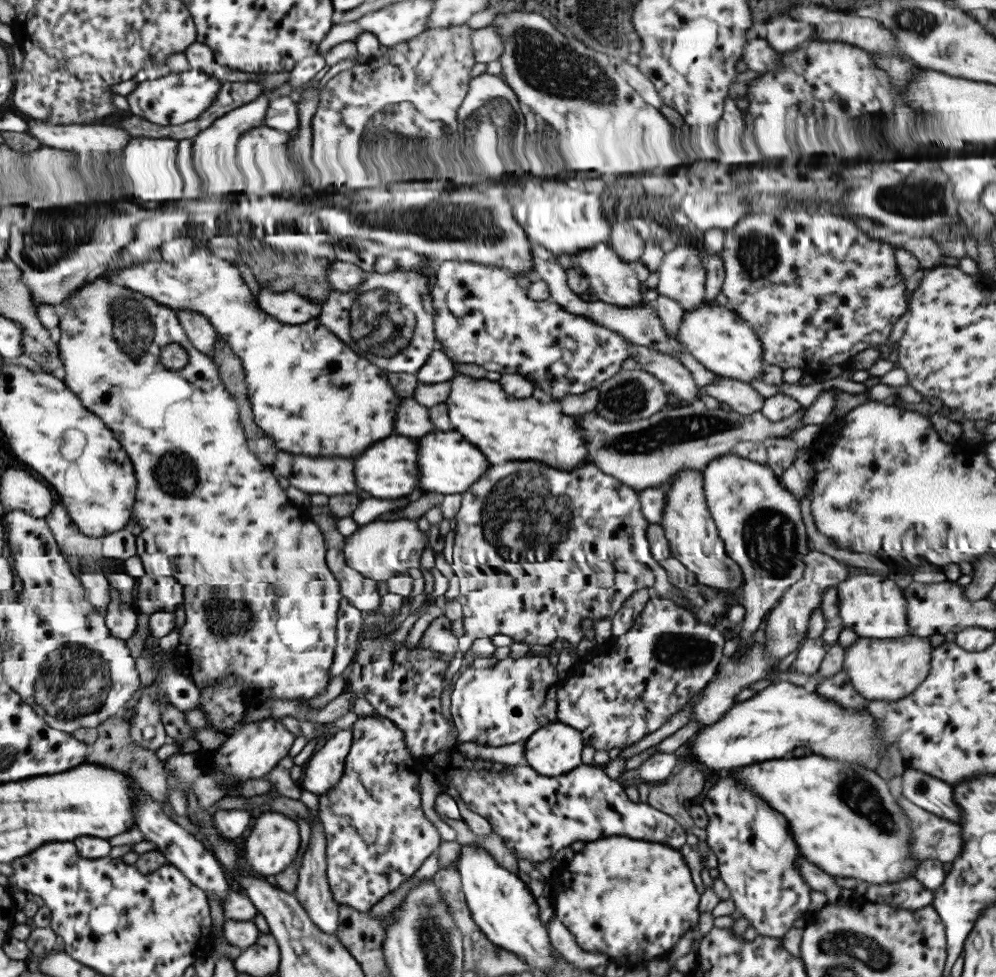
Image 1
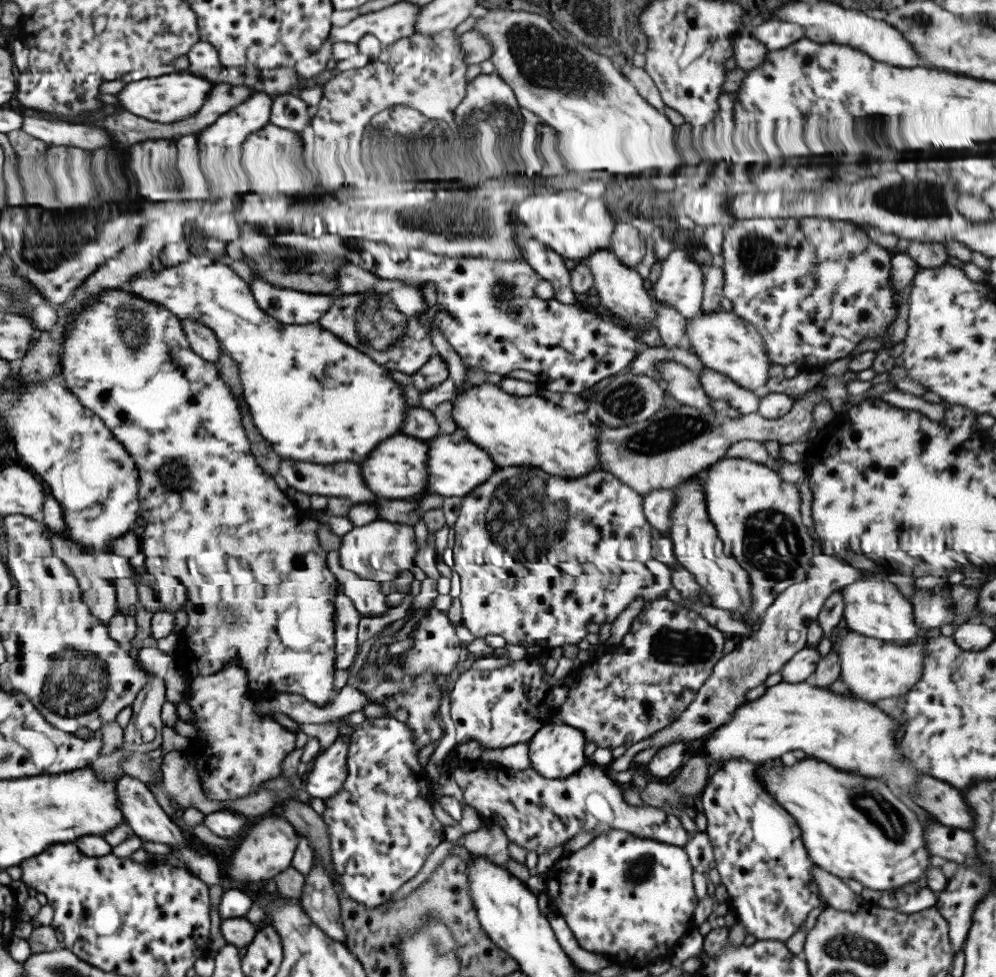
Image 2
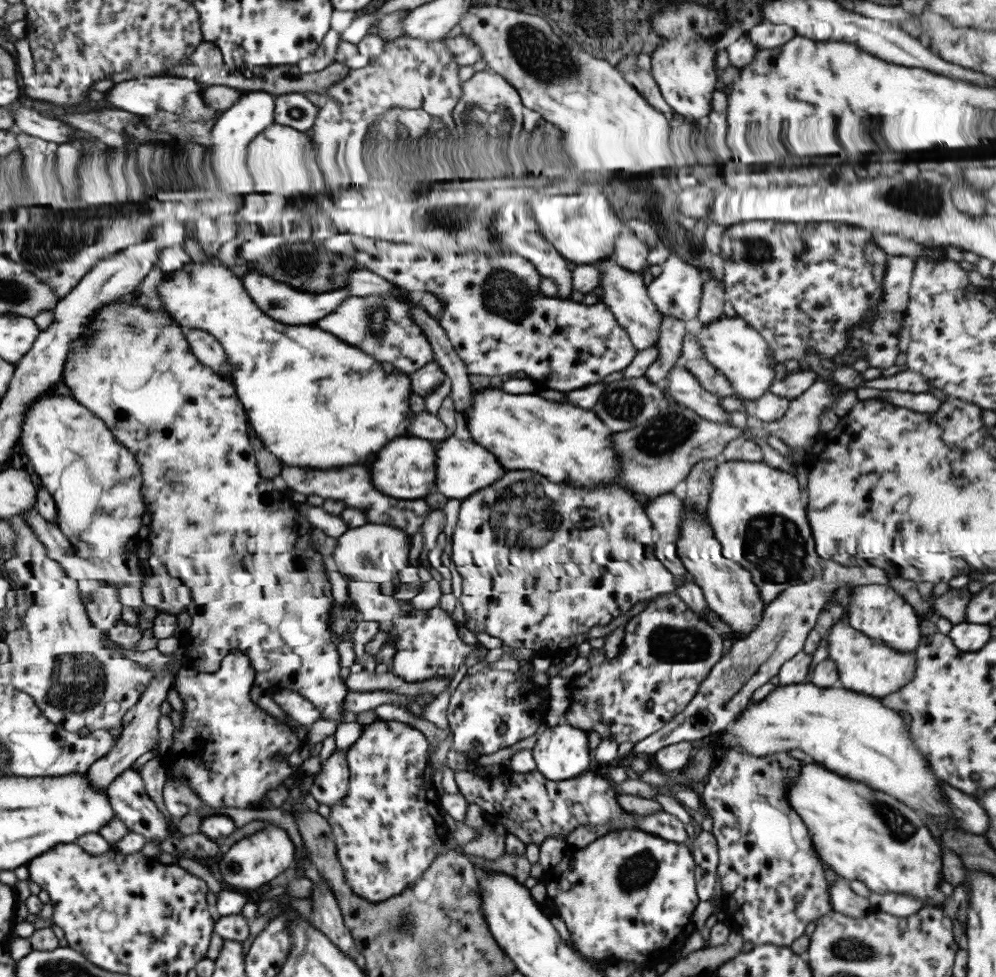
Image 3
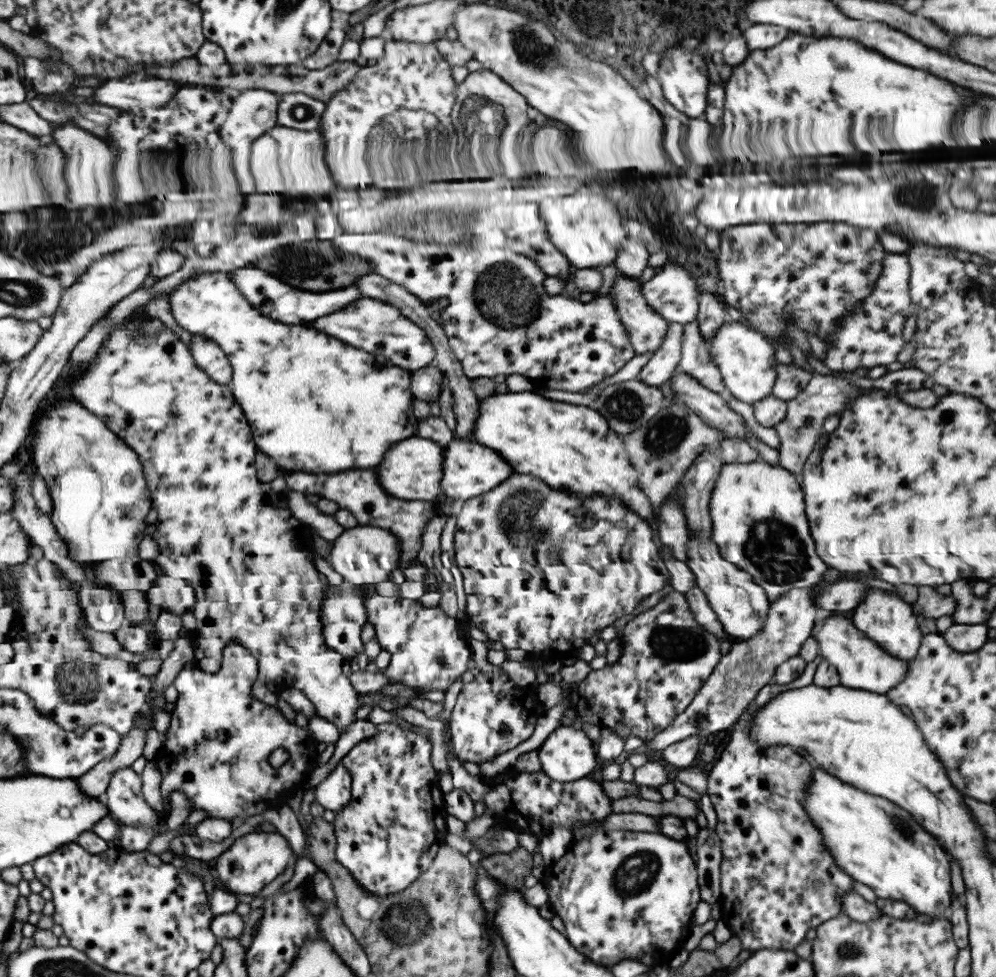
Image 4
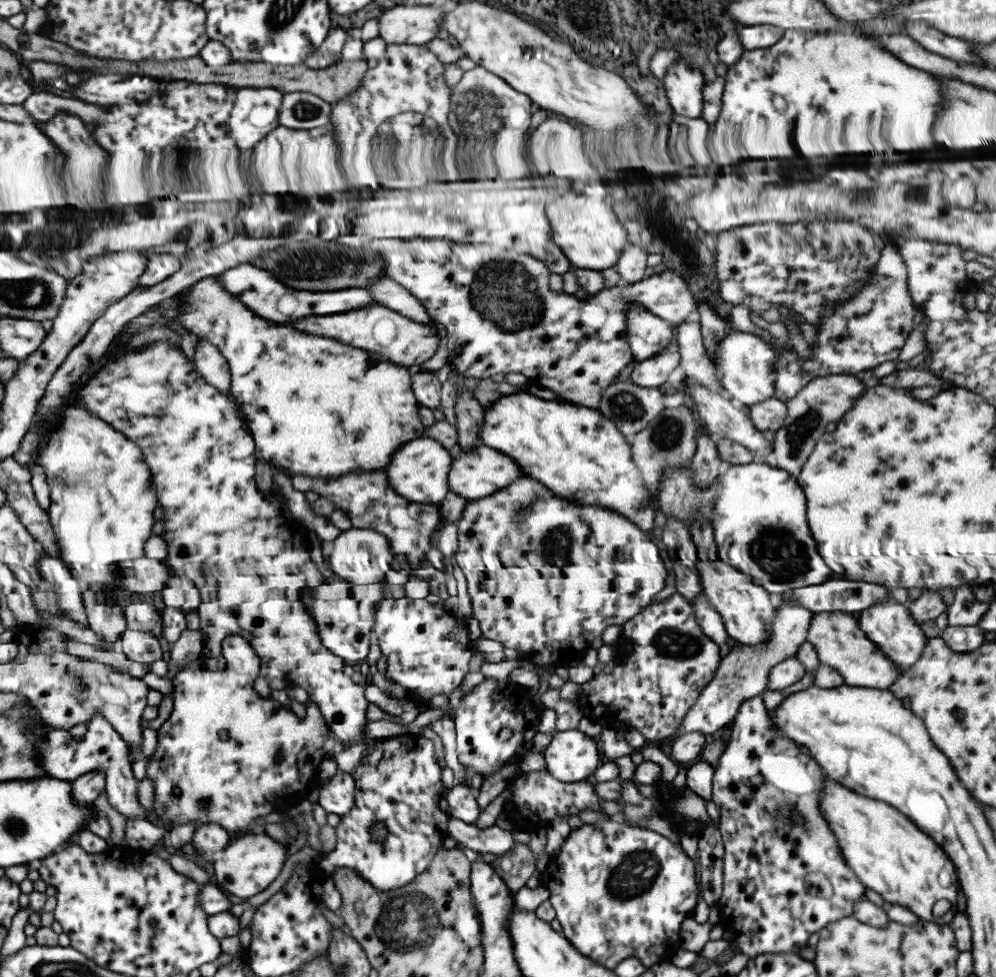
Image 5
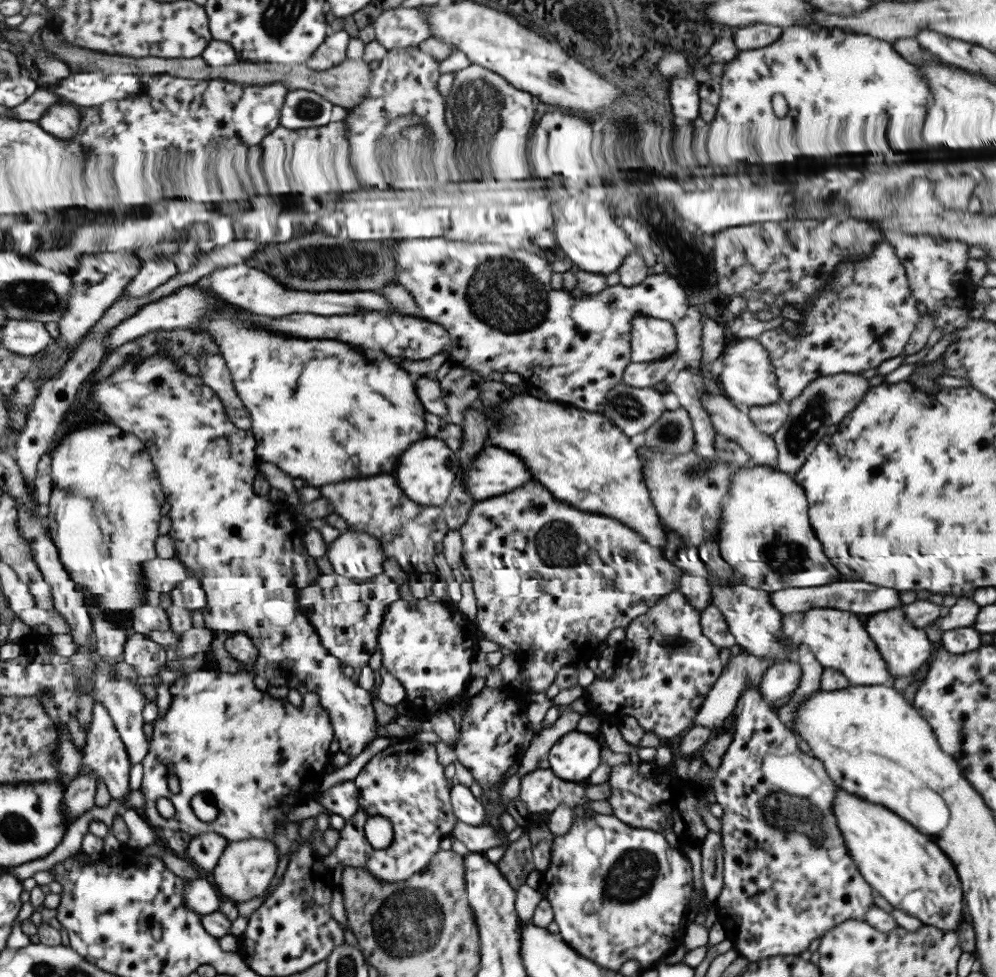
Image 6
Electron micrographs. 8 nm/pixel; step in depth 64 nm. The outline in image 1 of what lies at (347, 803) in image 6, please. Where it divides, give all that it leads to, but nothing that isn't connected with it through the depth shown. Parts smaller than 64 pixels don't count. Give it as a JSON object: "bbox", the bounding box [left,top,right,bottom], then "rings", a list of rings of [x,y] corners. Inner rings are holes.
{"bbox":[300,730,351,797],"rings":[[[339,730],[333,734],[303,766],[305,778],[300,788],[319,797],[335,787],[343,775],[351,740],[350,730]]]}

